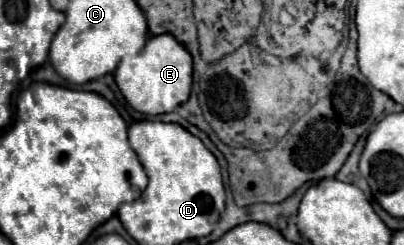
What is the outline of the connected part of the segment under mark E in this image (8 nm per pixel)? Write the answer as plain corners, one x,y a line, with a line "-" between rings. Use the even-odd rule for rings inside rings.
163,33
149,37
145,47
135,57
121,59
115,71
115,83
135,111
143,115
163,115
189,99
191,71
193,63
189,51
177,43
173,35

